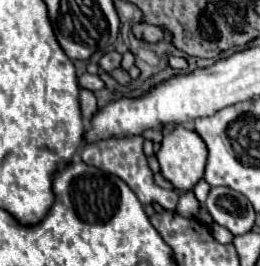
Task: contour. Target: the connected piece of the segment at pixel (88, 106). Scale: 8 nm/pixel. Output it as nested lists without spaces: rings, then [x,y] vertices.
[[[82,89],[82,91],[80,91],[80,107],[82,107],[84,119],[90,119],[90,117],[94,115],[94,111],[96,111],[98,107],[96,107],[96,97],[94,97],[92,91],[88,91],[88,89]]]

